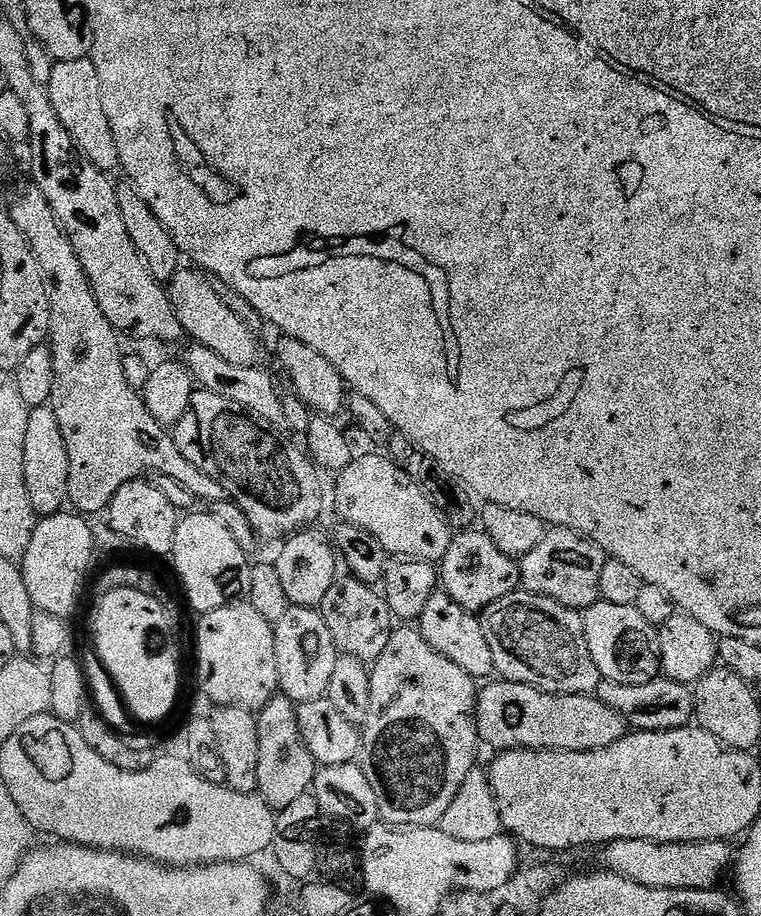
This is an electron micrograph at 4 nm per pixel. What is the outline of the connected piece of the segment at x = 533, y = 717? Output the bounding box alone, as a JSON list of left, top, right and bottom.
[476,682,626,752]

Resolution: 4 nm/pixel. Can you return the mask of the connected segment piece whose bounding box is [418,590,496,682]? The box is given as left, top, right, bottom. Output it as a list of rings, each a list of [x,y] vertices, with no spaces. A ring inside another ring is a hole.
[[[437,590],[430,602],[426,602],[426,610],[422,610],[418,621],[418,630],[422,638],[426,638],[426,642],[438,650],[438,654],[442,654],[442,658],[450,658],[454,666],[466,670],[473,680],[484,682],[489,679],[488,675],[491,677],[495,673],[494,658],[490,654],[490,642],[486,642],[486,630],[481,617],[458,606],[458,602],[454,602],[448,592]]]

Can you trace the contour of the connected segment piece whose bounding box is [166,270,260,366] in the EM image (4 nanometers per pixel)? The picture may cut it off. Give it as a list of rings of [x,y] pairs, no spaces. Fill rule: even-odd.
[[[181,270],[174,274],[174,278],[167,285],[168,299],[176,312],[178,322],[184,327],[189,337],[193,336],[199,347],[218,354],[218,358],[226,358],[226,362],[234,362],[234,366],[253,366],[257,363],[256,355],[260,348],[256,345],[256,336],[251,332],[249,321],[238,318],[230,306],[210,286],[208,276],[203,271]]]

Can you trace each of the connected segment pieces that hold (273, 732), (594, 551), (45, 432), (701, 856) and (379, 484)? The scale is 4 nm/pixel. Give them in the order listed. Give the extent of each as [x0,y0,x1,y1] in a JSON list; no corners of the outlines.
[[256,694,318,810],[520,528,604,610],[24,407,70,517],[600,840,734,889],[336,455,454,562]]

